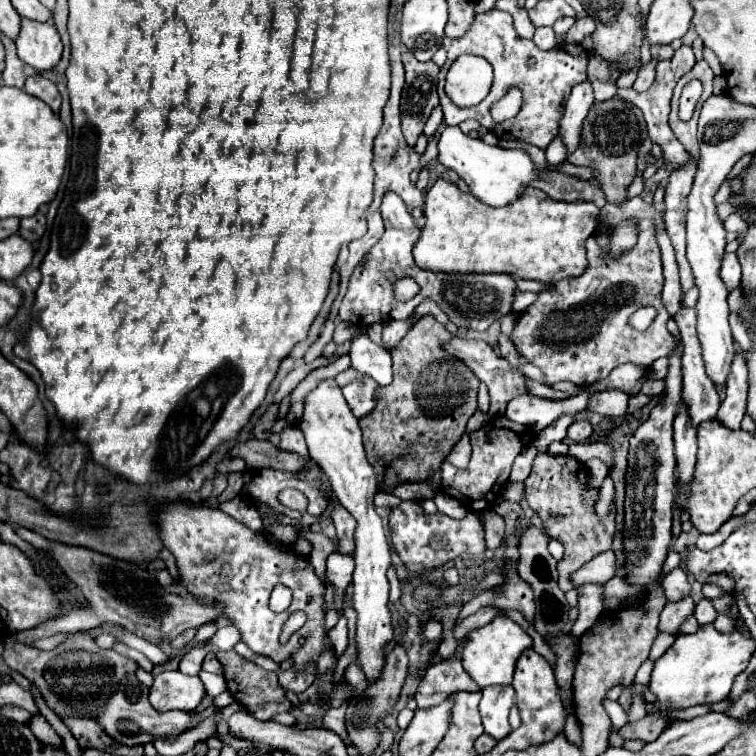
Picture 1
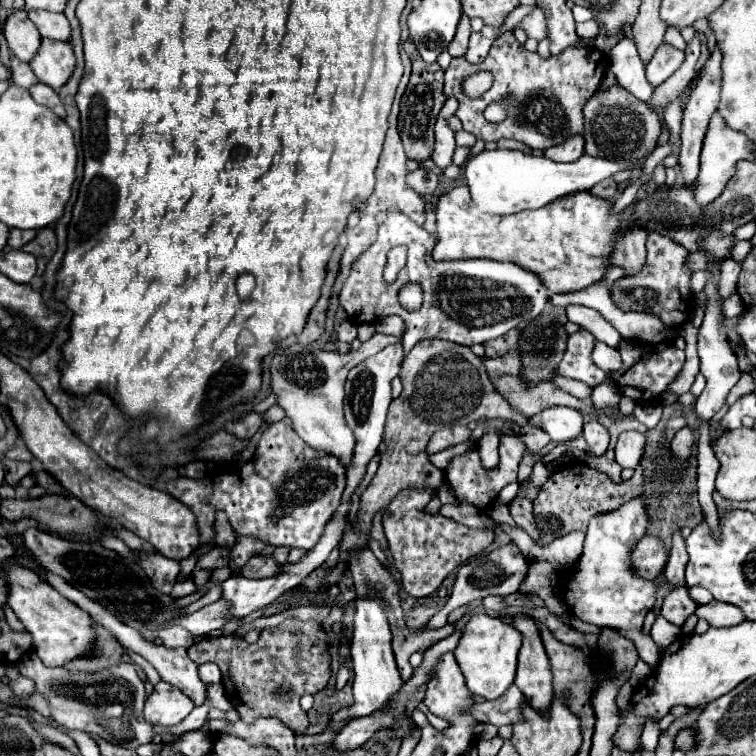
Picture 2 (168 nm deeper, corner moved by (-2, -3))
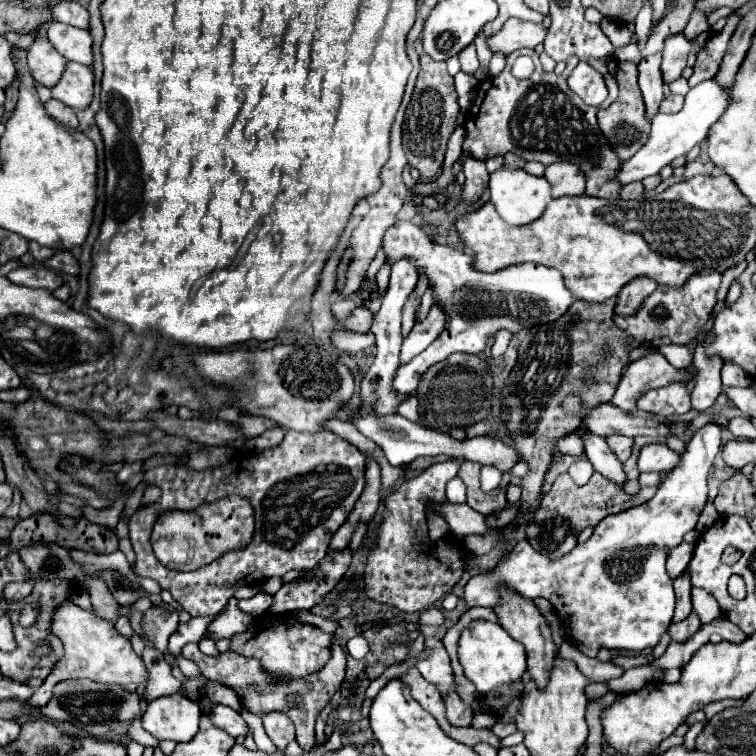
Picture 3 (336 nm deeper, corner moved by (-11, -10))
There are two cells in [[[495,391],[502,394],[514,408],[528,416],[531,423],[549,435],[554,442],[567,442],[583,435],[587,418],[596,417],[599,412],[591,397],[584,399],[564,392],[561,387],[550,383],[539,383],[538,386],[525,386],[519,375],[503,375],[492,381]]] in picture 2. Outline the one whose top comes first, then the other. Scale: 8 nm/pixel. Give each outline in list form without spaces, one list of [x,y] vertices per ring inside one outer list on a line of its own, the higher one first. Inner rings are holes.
[[[503,375],[496,377],[492,383],[495,391],[502,394],[505,400],[528,418],[551,407],[573,408],[587,418],[596,417],[599,414],[591,397],[582,399],[572,396],[551,382],[539,383],[538,386],[525,386],[519,375]]]
[[[551,407],[530,417],[530,422],[549,435],[554,442],[567,442],[583,435],[587,416],[573,408]]]

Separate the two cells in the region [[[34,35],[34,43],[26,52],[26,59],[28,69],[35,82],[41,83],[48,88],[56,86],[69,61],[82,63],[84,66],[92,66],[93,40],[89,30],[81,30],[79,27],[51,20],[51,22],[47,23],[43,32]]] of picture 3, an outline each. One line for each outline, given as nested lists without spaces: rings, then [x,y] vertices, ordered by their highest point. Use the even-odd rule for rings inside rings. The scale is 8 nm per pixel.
[[[51,20],[43,32],[45,38],[49,39],[52,46],[65,57],[67,62],[73,61],[84,66],[92,66],[93,40],[89,30],[81,30],[79,27]]]
[[[44,32],[34,34],[34,43],[26,52],[27,66],[35,82],[51,88],[59,83],[67,60],[52,46]]]

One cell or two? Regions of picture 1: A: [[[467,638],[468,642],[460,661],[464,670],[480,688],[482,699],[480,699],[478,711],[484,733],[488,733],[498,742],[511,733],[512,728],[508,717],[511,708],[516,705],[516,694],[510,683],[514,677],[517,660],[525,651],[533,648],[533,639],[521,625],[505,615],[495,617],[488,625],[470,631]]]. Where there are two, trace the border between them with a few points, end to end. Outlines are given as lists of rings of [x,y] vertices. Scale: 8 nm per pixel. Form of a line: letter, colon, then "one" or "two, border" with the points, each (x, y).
A: two, border (509, 684), (491, 684), (484, 686), (480, 690)

